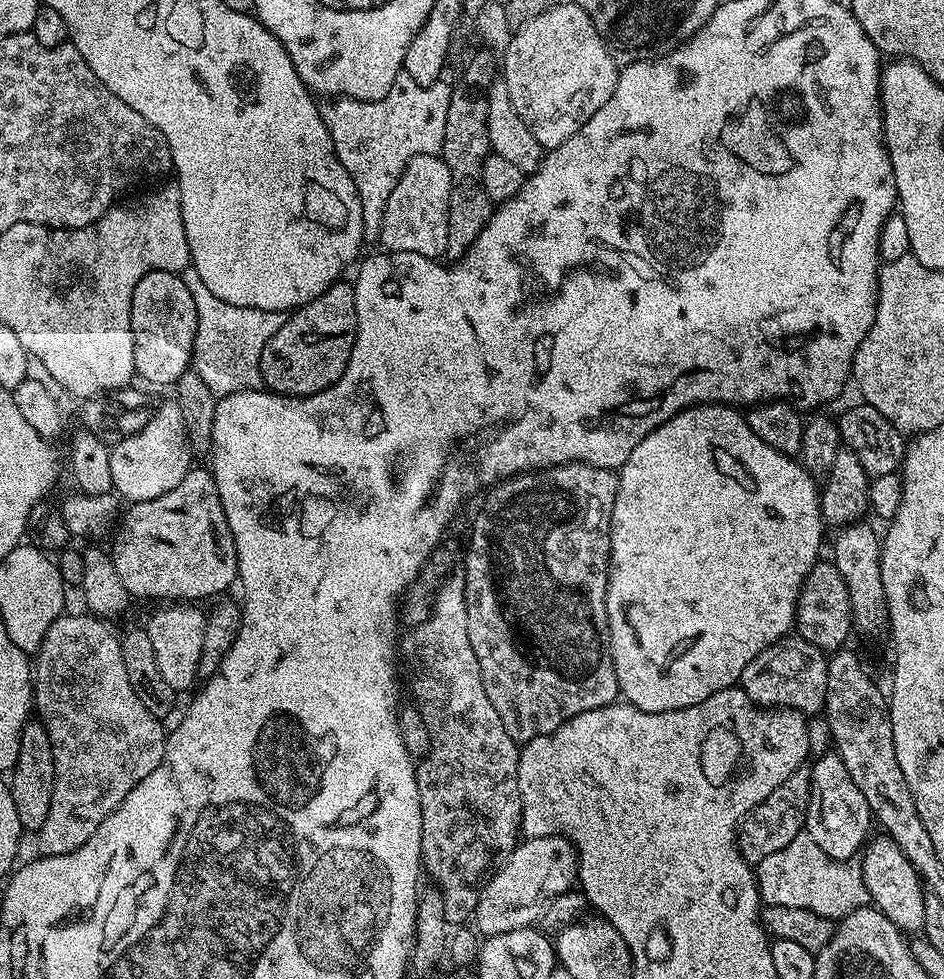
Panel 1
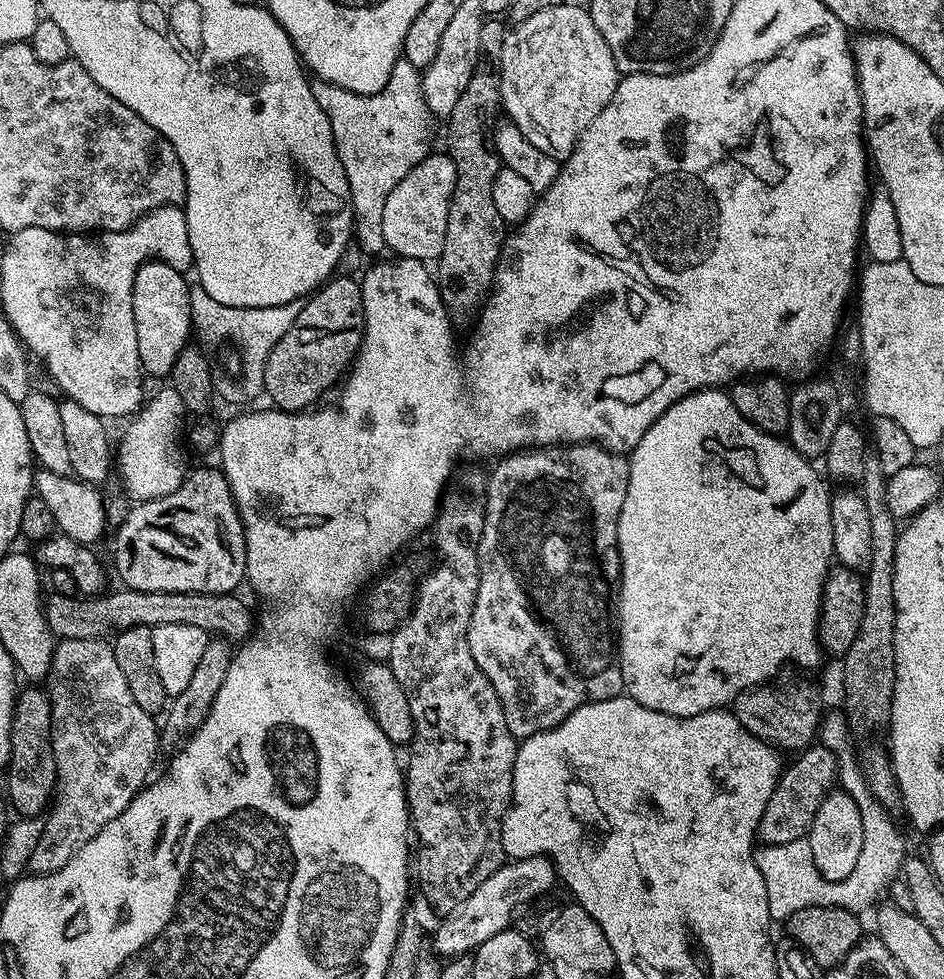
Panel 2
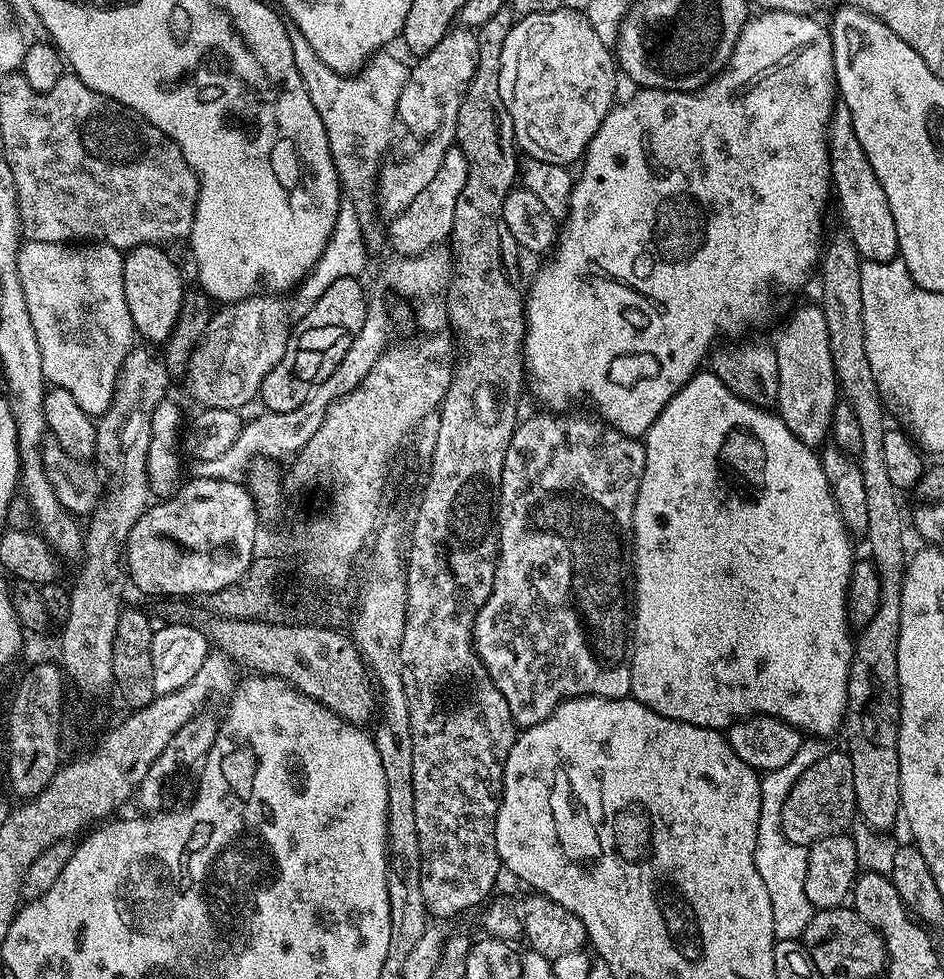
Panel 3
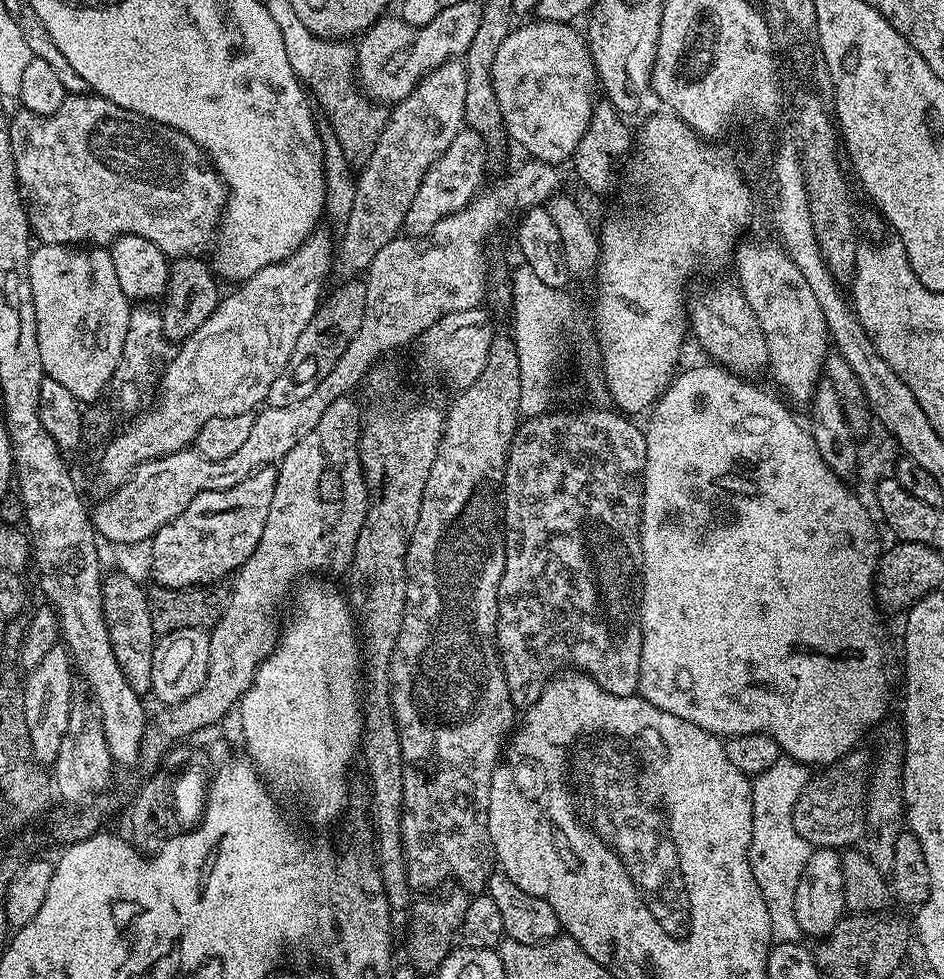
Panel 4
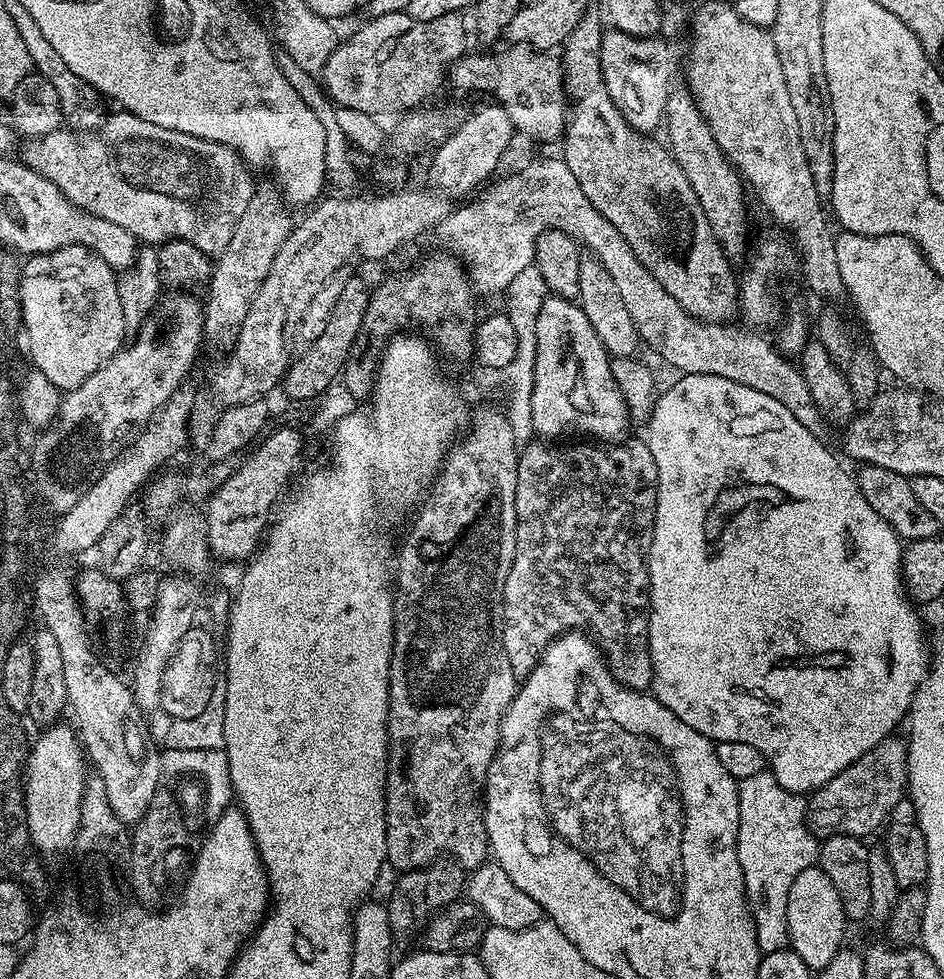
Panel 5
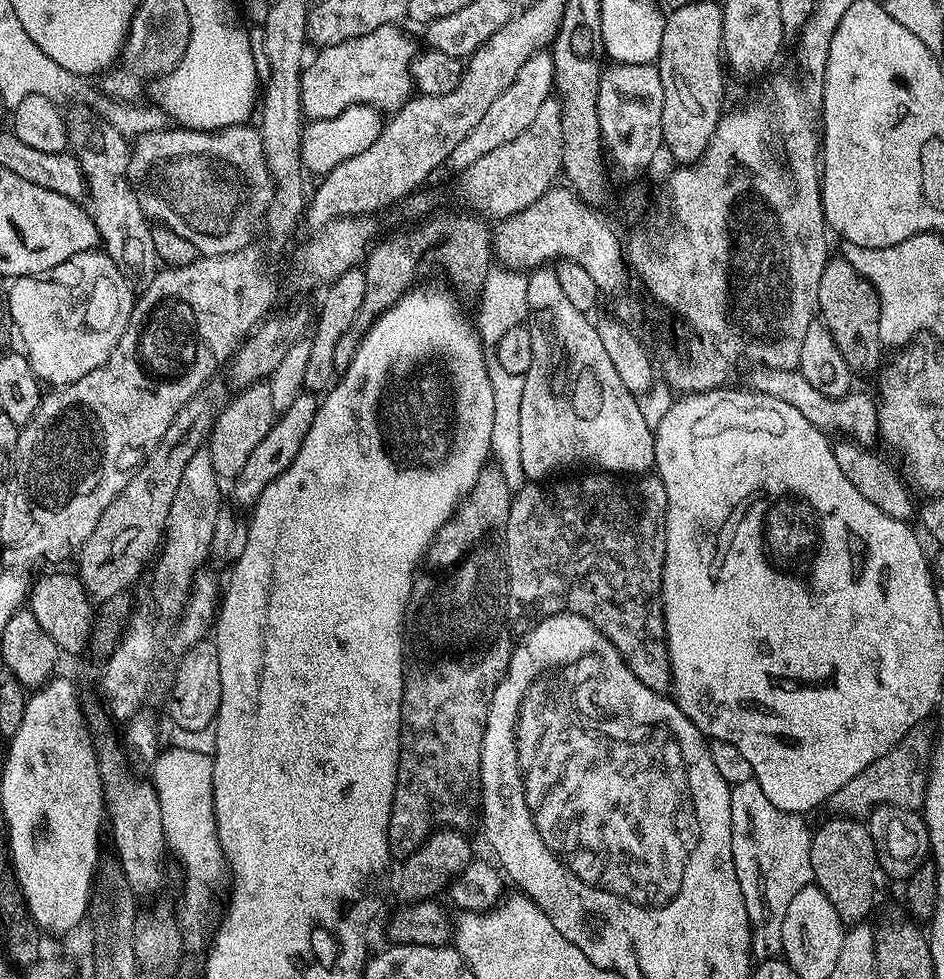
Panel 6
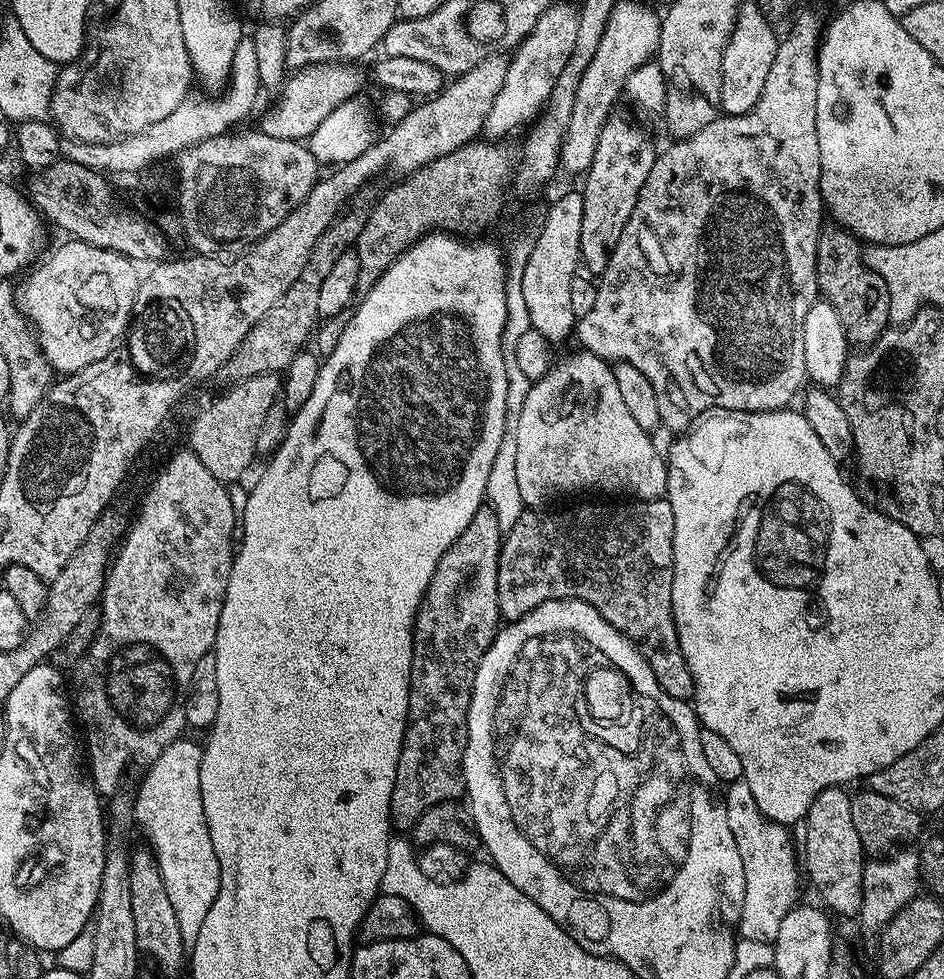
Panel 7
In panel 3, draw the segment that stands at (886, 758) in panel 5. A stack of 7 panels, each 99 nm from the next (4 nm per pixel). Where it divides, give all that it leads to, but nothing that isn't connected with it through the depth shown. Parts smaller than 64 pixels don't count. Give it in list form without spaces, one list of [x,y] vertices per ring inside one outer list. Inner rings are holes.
[[[834,750],[826,754],[826,758],[818,758],[810,770],[803,772],[786,794],[786,802],[778,809],[778,816],[782,834],[795,844],[811,846],[827,836],[847,833],[852,819],[855,821],[858,816],[854,798],[854,766],[847,751]]]

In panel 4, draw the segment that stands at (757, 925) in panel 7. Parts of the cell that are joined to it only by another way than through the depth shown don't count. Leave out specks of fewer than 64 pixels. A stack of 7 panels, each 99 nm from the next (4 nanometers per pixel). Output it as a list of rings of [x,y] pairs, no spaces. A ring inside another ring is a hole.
[[[781,758],[762,774],[751,781],[752,785],[752,833],[748,861],[762,890],[762,899],[766,902],[766,914],[770,914],[770,934],[778,944],[795,944],[802,933],[798,918],[794,918],[794,893],[798,891],[798,878],[810,862],[812,845],[794,830],[794,806],[802,794],[805,784],[810,779],[809,765],[800,764],[797,760]]]

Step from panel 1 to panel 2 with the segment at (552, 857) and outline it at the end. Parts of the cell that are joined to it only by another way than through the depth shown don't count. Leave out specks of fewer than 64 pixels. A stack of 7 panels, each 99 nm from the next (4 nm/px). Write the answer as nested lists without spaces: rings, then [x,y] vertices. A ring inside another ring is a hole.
[[[531,856],[525,860],[512,860],[506,862],[462,906],[453,912],[447,913],[444,920],[436,928],[436,948],[434,952],[440,958],[460,958],[464,952],[475,950],[486,942],[486,938],[494,938],[494,934],[509,931],[514,917],[525,906],[531,905],[531,900],[544,896],[552,888],[552,883],[557,883],[556,865],[546,856]]]

